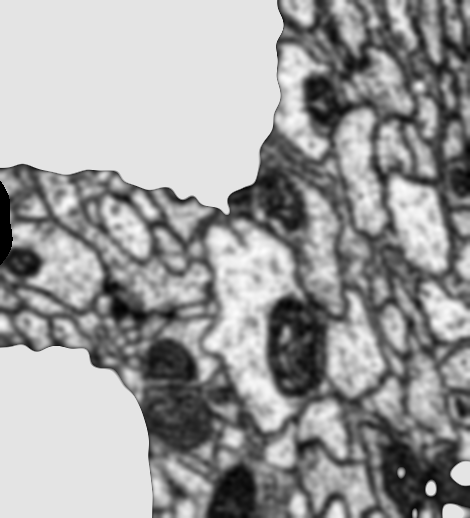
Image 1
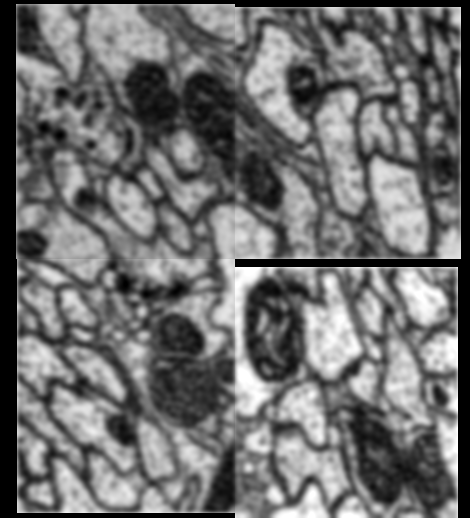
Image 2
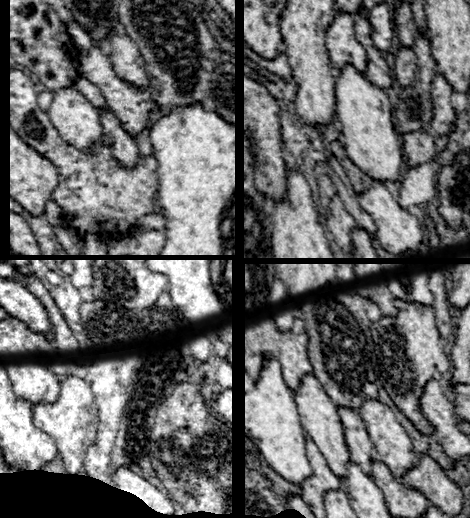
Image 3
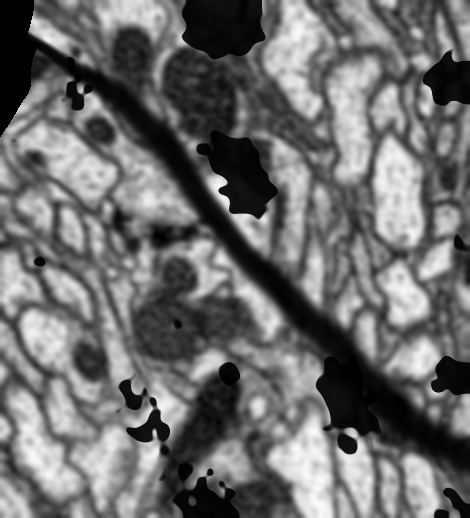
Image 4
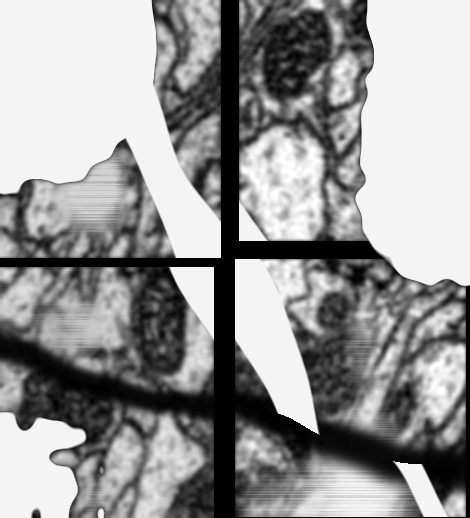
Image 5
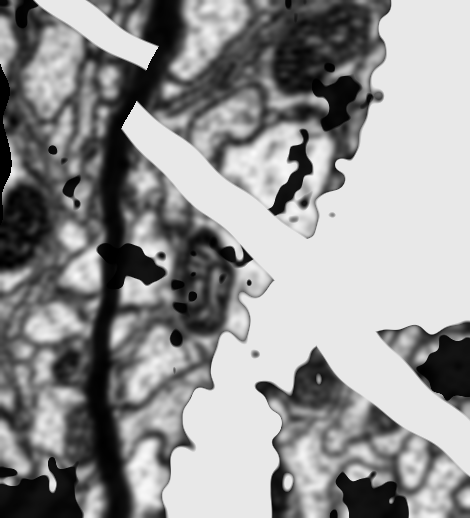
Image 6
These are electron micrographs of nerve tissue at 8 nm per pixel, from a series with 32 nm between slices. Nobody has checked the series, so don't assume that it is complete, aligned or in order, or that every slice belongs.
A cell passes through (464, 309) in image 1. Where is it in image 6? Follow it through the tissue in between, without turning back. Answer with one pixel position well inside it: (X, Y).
(88, 271)

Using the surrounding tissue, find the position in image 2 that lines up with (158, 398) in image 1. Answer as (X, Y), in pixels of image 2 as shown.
(165, 373)

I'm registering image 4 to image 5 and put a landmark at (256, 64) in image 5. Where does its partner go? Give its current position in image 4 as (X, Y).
(244, 101)

